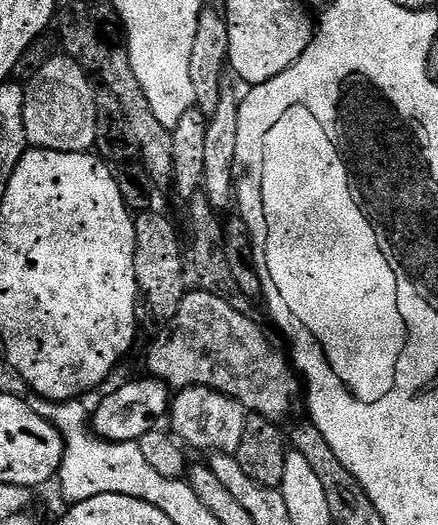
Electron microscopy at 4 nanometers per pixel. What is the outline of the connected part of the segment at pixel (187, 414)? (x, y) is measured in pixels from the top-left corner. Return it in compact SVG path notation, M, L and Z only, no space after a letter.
M191 385L188 389L179 390L170 401L171 432L185 446L193 445L196 449L208 449L212 453L235 454L242 443L245 416L246 410L236 398L204 385Z

